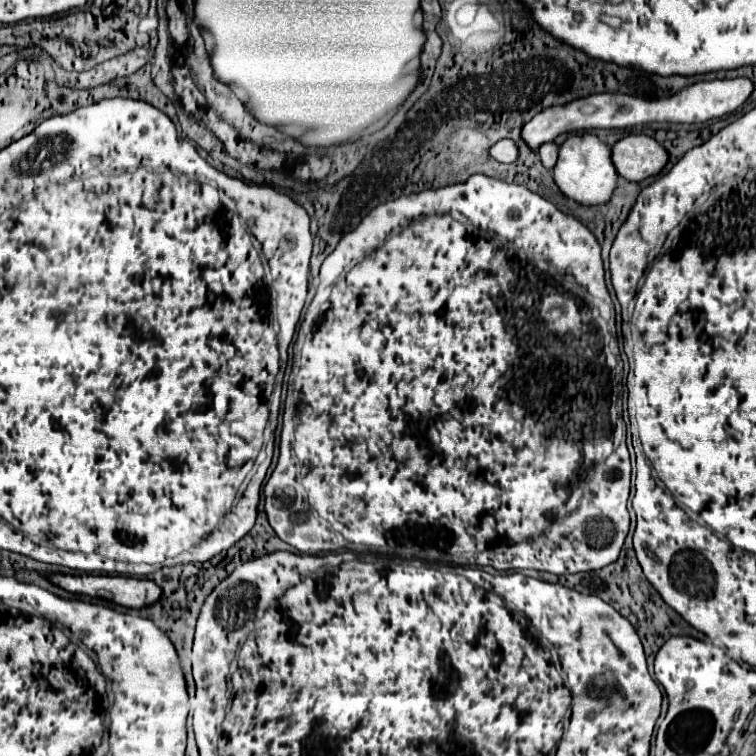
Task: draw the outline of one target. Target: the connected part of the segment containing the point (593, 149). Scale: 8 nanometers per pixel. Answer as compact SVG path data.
M590 133L570 135L560 145L558 163L554 167L554 181L566 197L582 205L606 203L612 197L612 191L616 189L616 181L618 181L618 173L610 159L610 147Z

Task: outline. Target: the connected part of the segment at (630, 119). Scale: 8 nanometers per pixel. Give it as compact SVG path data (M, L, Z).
M746 77L736 79L714 79L714 81L698 81L690 87L684 87L680 93L666 97L666 99L638 99L632 95L620 95L620 93L602 93L602 95L590 95L586 99L572 101L564 107L550 107L542 113L538 113L534 119L530 119L522 127L522 139L532 149L538 151L540 143L550 143L562 133L576 133L584 129L616 129L616 127L632 127L632 125L646 125L652 121L672 121L672 123L704 123L716 117L722 117L726 113L736 111L752 93L754 85Z

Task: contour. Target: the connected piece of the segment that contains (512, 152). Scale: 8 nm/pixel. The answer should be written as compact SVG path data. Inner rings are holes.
M510 139L498 141L496 145L490 147L488 153L490 153L492 159L496 159L496 161L500 161L500 163L512 163L512 161L516 161L516 157L518 157L518 149L516 149L516 145L514 145Z

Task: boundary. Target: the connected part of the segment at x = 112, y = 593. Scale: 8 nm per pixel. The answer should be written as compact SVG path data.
M46 575L50 583L76 595L112 601L128 609L140 609L160 599L162 589L150 579L136 579L126 575Z

